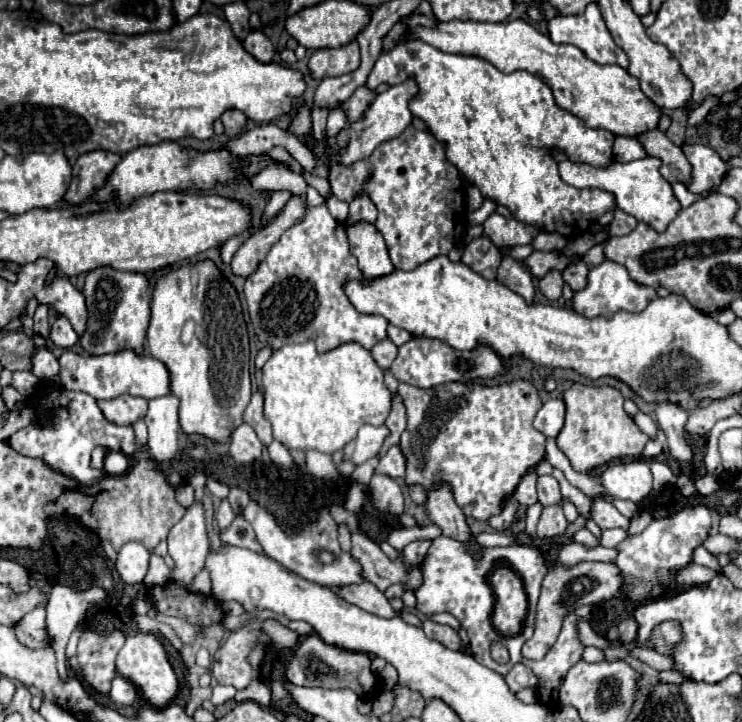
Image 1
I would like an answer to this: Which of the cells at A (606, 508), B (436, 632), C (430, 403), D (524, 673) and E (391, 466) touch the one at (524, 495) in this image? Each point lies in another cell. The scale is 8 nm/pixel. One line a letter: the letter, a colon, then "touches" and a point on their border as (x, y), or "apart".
A: apart
B: apart
C: touches (519, 480)
D: apart
E: apart

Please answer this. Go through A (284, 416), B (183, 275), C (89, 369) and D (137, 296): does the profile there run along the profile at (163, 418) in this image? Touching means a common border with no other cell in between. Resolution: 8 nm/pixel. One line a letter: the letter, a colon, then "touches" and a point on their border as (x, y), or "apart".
A: apart
B: touches (178, 409)
C: touches (159, 397)
D: apart

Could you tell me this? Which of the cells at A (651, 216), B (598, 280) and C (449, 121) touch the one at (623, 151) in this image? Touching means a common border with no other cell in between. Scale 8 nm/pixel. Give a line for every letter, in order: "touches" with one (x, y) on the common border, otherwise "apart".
A: touches (628, 161)
B: apart
C: touches (611, 147)

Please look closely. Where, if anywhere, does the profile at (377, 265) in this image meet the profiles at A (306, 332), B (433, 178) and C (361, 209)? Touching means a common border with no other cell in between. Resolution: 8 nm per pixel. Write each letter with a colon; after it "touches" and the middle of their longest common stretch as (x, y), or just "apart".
A: touches (350, 250)
B: touches (385, 244)
C: touches (358, 221)

